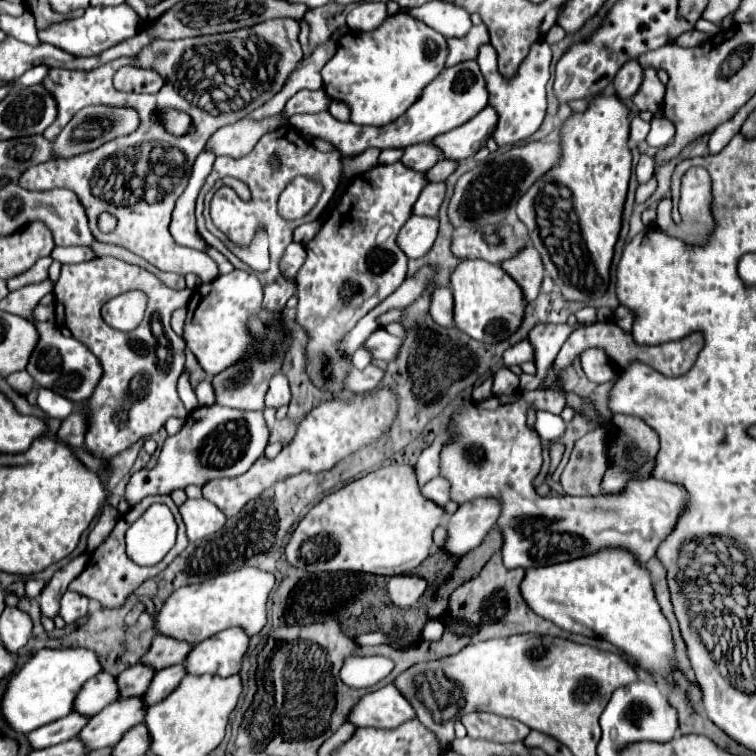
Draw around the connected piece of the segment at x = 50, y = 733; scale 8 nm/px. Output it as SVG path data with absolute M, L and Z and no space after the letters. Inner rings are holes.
M71 712L69 716L63 716L61 720L55 720L55 722L49 722L33 732L27 734L31 746L35 750L41 750L41 748L49 748L49 746L55 746L55 744L61 744L65 740L73 740L77 738L77 732L81 732L81 728L85 728L85 724L89 722L91 716L81 716L79 712Z

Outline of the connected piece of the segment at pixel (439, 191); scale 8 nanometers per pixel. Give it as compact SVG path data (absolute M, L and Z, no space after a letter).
M437 182L437 184L427 184L427 188L421 192L419 200L413 206L413 214L421 216L437 216L443 200L447 194L447 184Z

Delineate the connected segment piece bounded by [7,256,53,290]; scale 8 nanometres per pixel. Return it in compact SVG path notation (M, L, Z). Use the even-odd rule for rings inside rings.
M49 256L37 260L27 272L23 272L23 274L15 276L13 280L9 280L9 282L7 282L7 288L9 288L9 290L17 290L17 288L23 288L23 286L27 286L27 284L35 284L35 282L47 280L47 270L49 270L51 262L53 262L53 260L51 260Z

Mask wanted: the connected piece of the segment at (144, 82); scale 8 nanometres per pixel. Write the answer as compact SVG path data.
M121 68L113 80L117 90L123 92L157 92L163 86L163 78L157 72L139 68Z

